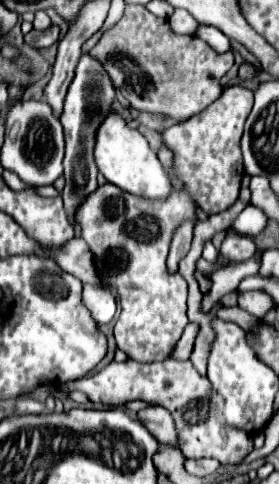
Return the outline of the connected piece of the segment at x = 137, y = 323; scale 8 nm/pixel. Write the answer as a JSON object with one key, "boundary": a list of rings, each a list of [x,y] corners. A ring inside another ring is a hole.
{"boundary":[[[228,86],[224,88],[222,96],[214,100],[204,112],[163,132],[166,146],[174,152],[174,158],[172,158],[174,176],[184,184],[182,190],[172,186],[172,196],[168,196],[168,200],[144,200],[144,196],[132,196],[116,188],[114,184],[104,184],[94,194],[90,194],[80,206],[78,220],[82,226],[82,238],[88,242],[90,250],[94,252],[94,260],[100,270],[102,282],[114,294],[120,296],[122,312],[114,326],[116,344],[120,350],[124,350],[130,358],[138,362],[166,360],[170,352],[174,352],[176,340],[180,340],[184,328],[190,322],[187,316],[188,284],[179,272],[176,276],[170,276],[166,272],[170,240],[176,228],[184,220],[196,220],[196,208],[204,212],[222,212],[238,200],[240,182],[244,174],[240,136],[244,132],[244,120],[248,118],[248,112],[252,110],[252,100],[254,100],[252,90],[244,86]]]}

